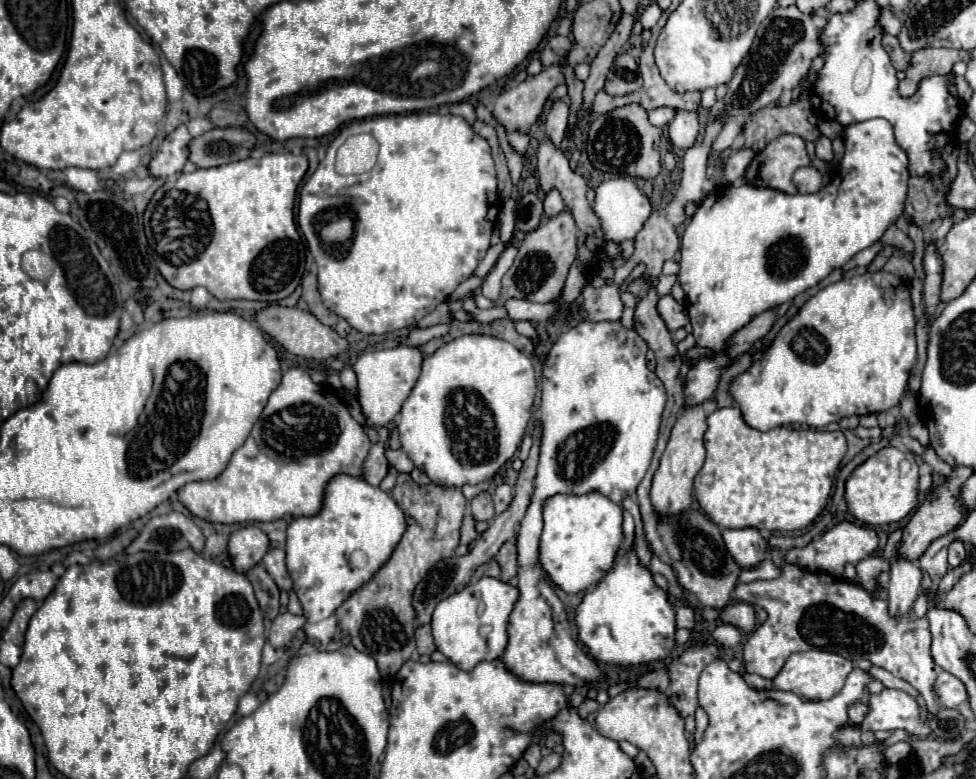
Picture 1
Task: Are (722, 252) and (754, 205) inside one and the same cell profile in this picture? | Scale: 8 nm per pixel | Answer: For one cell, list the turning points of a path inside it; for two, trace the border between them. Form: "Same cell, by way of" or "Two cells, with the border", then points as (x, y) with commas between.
Same cell, by way of (728, 225)

